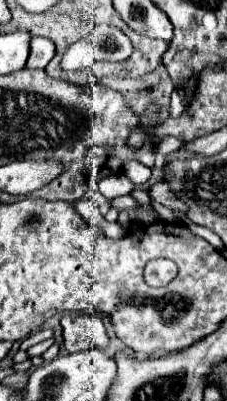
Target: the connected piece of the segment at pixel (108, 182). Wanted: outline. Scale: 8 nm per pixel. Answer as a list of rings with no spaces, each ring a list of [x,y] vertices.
[[[124,174],[111,175],[99,181],[100,192],[108,199],[130,194],[135,185]]]

